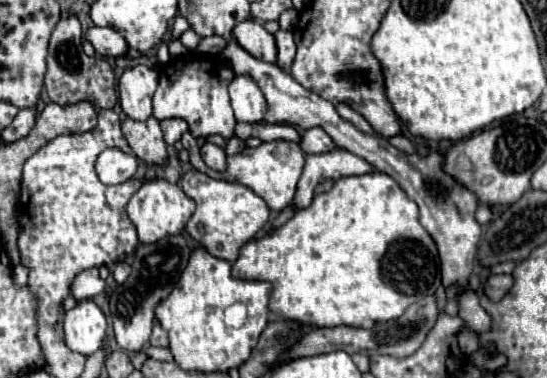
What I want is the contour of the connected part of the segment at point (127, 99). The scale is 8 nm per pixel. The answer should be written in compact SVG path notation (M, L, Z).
M135 65L125 69L119 79L119 103L127 117L137 121L147 121L151 117L151 99L157 89L157 71Z

